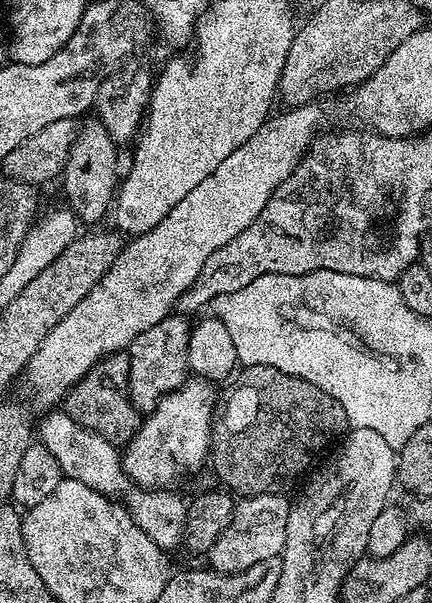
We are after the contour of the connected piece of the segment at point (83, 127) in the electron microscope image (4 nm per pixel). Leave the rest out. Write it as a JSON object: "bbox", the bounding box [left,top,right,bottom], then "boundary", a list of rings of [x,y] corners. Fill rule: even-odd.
{"bbox":[63,118,119,226],"boundary":[[[89,118],[80,125],[77,133],[77,141],[71,146],[71,154],[65,163],[65,171],[63,173],[63,181],[65,180],[65,200],[67,207],[74,212],[78,221],[85,226],[97,226],[101,219],[110,215],[111,209],[115,203],[115,197],[119,187],[119,172],[117,176],[117,152],[119,146],[111,138],[111,134],[107,134],[107,130],[100,120]]]}

